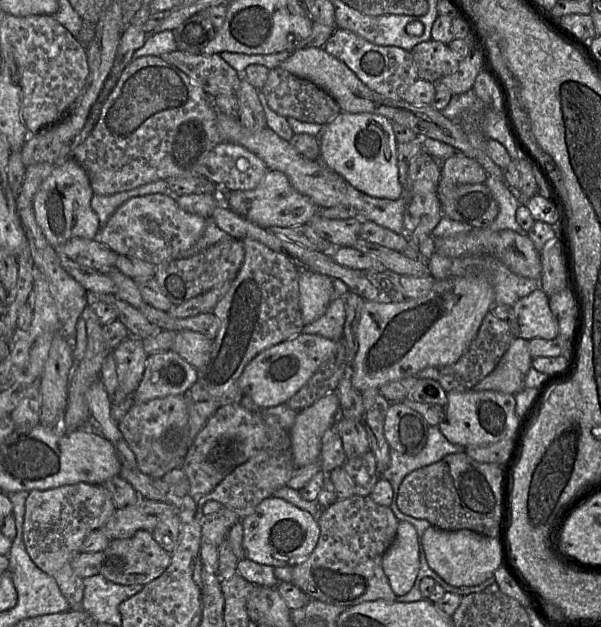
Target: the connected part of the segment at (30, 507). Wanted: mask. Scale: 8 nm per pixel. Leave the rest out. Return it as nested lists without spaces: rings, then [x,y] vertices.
[[[81,482],[54,489],[28,492],[22,529],[26,551],[38,568],[56,580],[61,593],[70,605],[70,610],[81,609],[84,594],[83,579],[73,572],[71,562],[80,553],[80,548],[85,538],[92,531],[101,529],[116,509],[112,495],[104,485]]]

